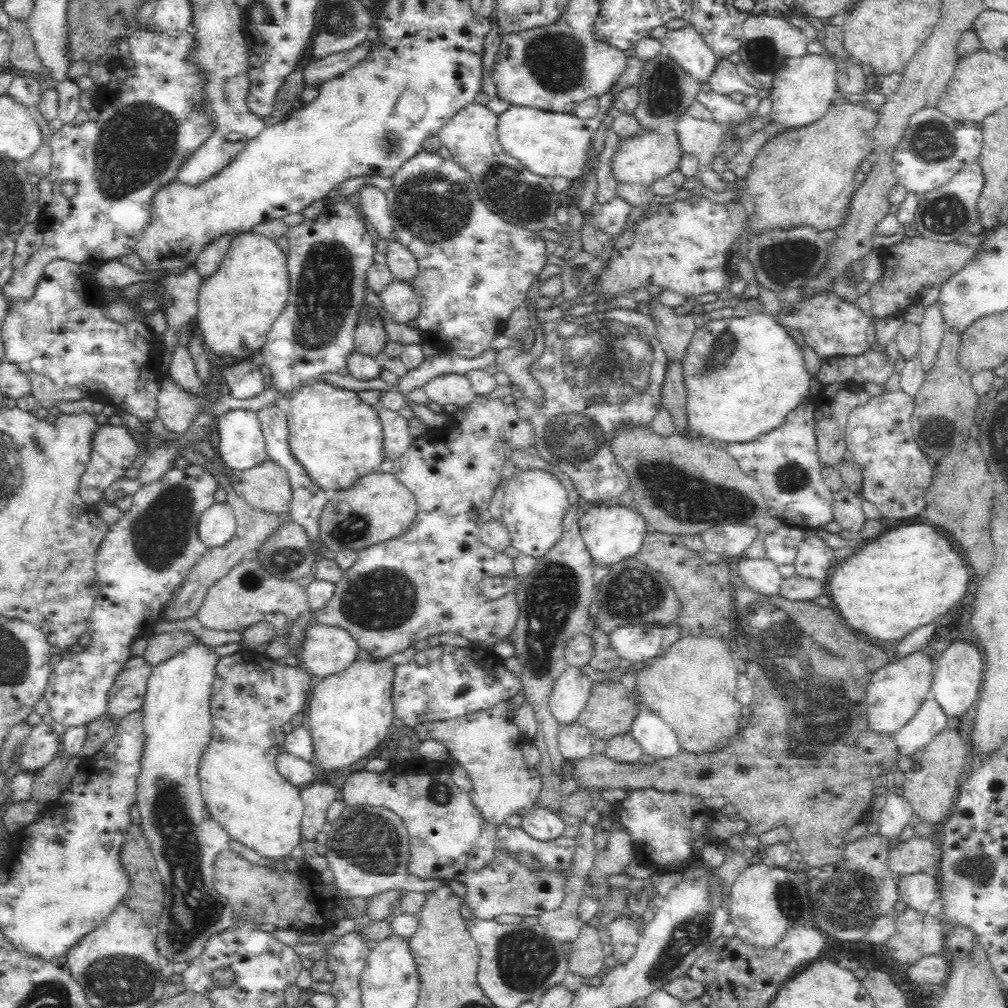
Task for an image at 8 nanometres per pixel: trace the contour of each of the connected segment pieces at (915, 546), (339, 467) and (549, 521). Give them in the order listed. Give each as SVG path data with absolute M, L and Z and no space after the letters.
M908 524L890 528L876 540L867 541L863 548L853 553L832 571L830 576L832 606L836 608L848 627L854 628L866 638L898 641L918 626L930 624L936 616L942 616L960 598L966 596L972 578L972 568L964 554L956 550L952 540L928 524Z
M309 381L299 386L296 394L290 396L284 404L290 454L318 489L326 492L347 489L363 476L380 472L378 468L385 458L383 428L375 408L363 403L354 391L338 388L324 381Z
M515 468L514 475L505 482L503 503L504 526L508 529L512 547L525 556L542 559L553 549L563 533L563 518L569 509L568 493L561 480L547 470Z

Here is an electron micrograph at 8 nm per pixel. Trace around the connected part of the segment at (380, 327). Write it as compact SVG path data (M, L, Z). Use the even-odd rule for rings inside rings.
M364 302L360 312L358 312L356 328L354 333L356 353L372 356L377 358L378 354L383 353L387 340L387 332L385 329L385 322L387 315L382 308L374 308L374 306Z

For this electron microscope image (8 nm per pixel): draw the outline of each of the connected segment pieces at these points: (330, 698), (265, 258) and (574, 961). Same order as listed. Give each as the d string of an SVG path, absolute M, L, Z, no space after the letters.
M376 658L372 662L356 659L348 668L315 680L307 707L309 731L315 748L314 765L325 772L346 772L349 765L389 740L388 728L395 717L392 692L396 667L385 658Z
M251 231L234 236L218 270L199 288L199 309L193 326L210 355L249 359L258 352L276 318L287 305L289 287L287 257L274 240Z
M584 924L571 945L568 968L572 974L582 977L582 980L587 982L605 968L605 955L602 951L604 944L600 941L596 928Z

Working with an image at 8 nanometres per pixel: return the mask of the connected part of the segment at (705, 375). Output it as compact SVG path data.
M760 314L712 319L697 328L683 361L687 417L693 435L709 442L740 443L778 428L804 400L811 399L810 378L801 347L776 319Z

